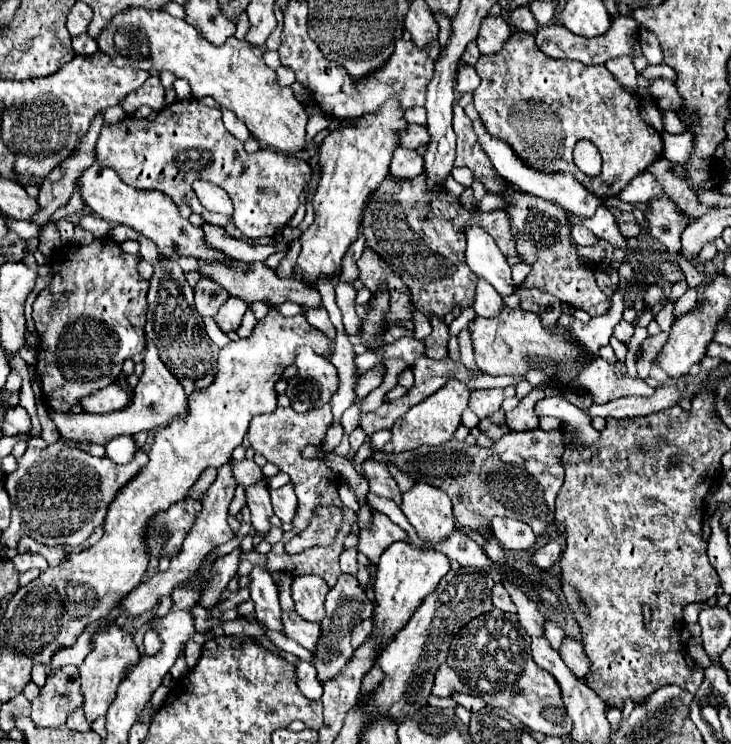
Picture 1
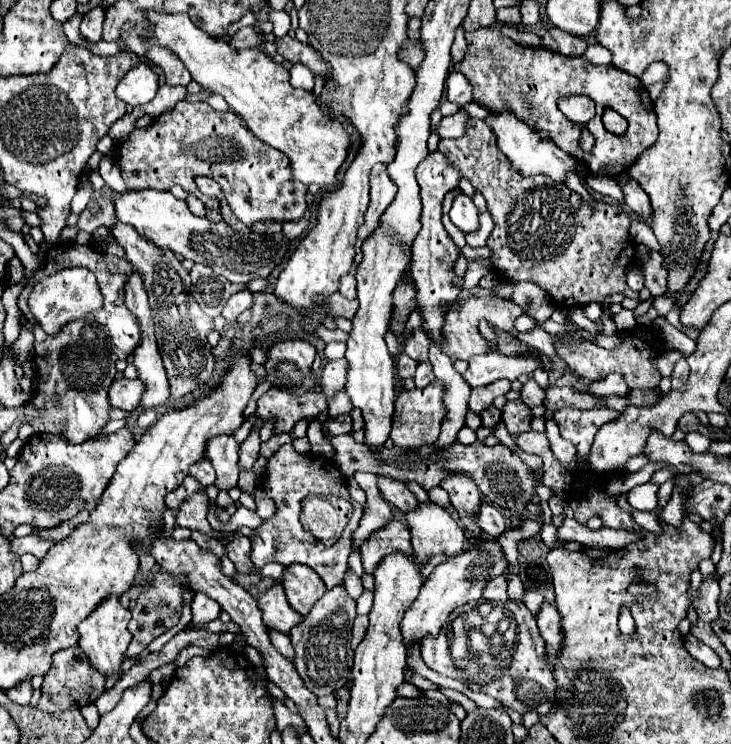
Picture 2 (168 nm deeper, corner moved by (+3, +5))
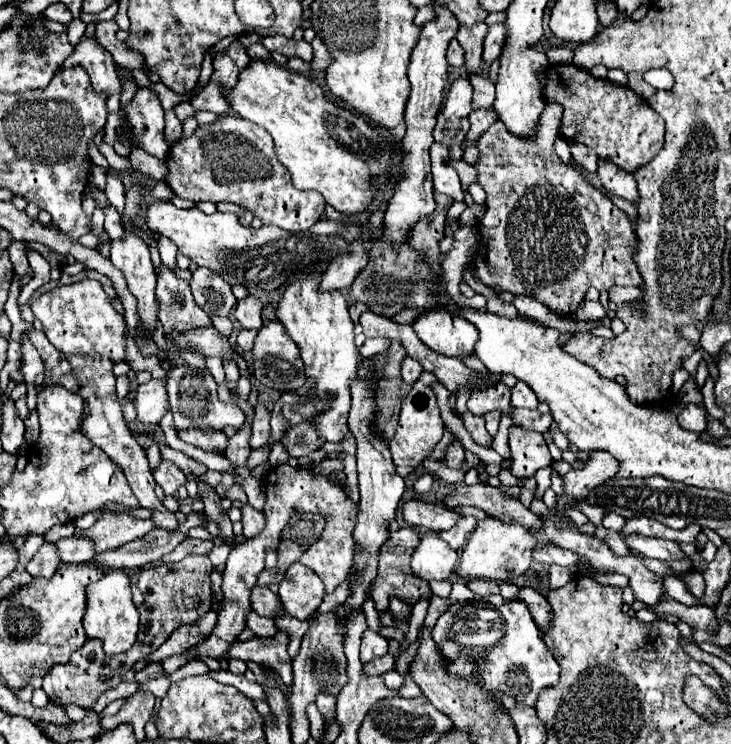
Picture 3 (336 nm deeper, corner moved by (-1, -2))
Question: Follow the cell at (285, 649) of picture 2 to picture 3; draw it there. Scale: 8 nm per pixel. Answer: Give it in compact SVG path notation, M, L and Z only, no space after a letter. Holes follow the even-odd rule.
M249 612L247 628L251 628L255 632L255 636L261 636L261 638L275 638L275 634L277 634L275 622L271 618L257 616L255 612Z

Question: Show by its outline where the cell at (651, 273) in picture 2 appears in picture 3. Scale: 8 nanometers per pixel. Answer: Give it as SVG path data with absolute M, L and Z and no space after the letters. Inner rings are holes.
M545 104L545 110L541 112L541 136L537 136L533 144L529 144L529 140L517 140L499 120L477 140L479 160L473 166L477 170L477 184L487 192L487 208L479 220L481 248L473 266L483 284L491 288L499 286L515 296L531 296L551 310L569 316L585 300L587 288L607 292L613 286L641 288L643 278L633 260L637 252L637 236L629 216L603 192L593 188L577 168L565 166L557 158L553 142L557 140L561 114L561 104Z

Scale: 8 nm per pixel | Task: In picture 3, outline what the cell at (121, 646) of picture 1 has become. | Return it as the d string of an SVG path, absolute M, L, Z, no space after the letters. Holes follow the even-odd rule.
M109 570L99 582L89 584L87 588L87 610L83 616L85 634L93 640L101 640L103 652L107 656L127 652L137 638L139 630L139 612L131 600L129 578L123 570Z

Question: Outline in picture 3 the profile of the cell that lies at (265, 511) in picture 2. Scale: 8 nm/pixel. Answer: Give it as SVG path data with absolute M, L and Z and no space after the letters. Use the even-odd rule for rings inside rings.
M245 504L241 508L241 512L243 512L243 518L241 518L241 522L243 522L243 534L247 538L255 536L257 532L261 532L265 528L265 514L261 510L255 510L253 506Z

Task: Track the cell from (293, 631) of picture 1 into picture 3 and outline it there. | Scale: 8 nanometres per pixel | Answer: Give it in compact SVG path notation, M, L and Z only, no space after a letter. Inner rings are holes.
M255 586L251 590L251 608L259 616L267 616L267 618L275 618L275 616L285 614L281 600L279 600L279 594L271 592L267 586L263 586L263 588Z

